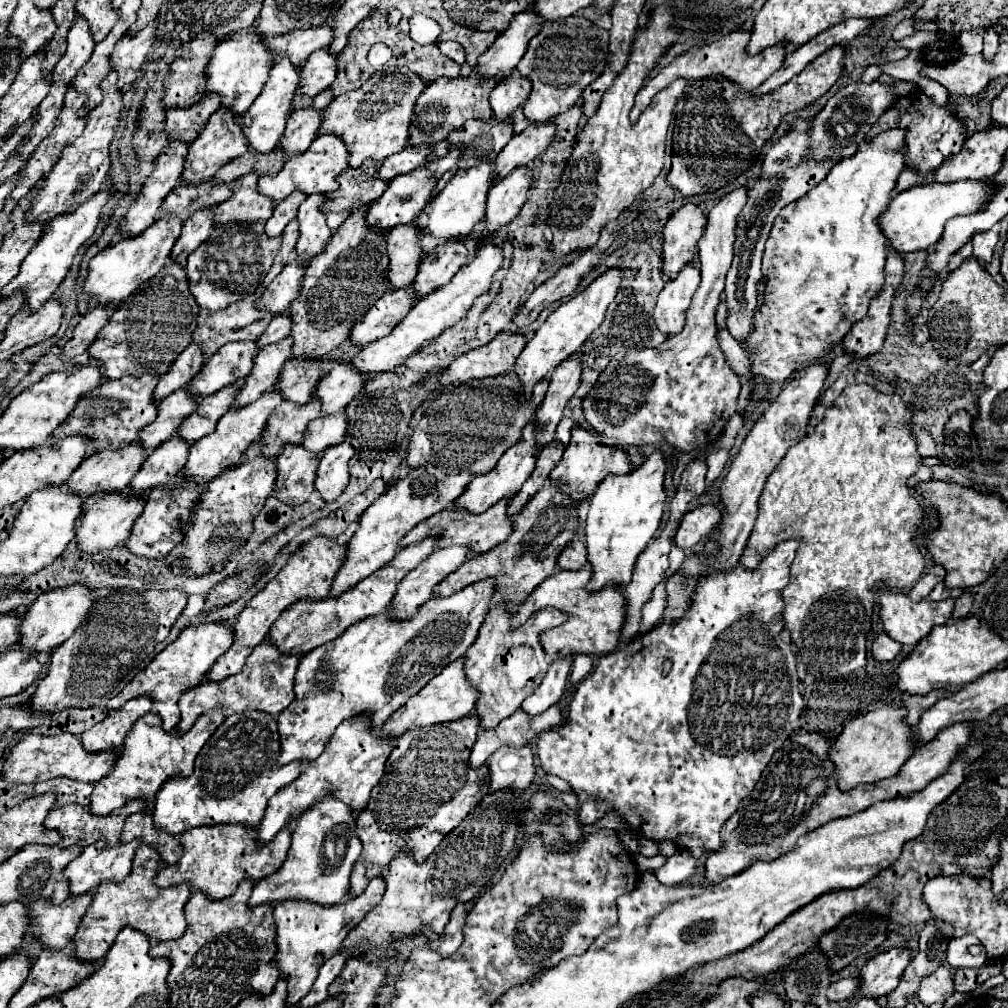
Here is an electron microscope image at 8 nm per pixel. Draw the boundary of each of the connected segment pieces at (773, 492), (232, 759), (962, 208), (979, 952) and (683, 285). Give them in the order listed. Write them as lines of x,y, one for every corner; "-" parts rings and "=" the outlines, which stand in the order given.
868,384
848,386
844,390
844,394
836,400
836,404
826,410
826,416
816,426
814,434
808,434
796,446
792,446
788,450
788,454
784,456
784,460
776,466
776,470
766,480
766,486
764,486
764,490
760,494
760,500
758,500
758,518
754,522
754,530
752,530
752,534
748,538
748,544
744,548
744,554
740,556
740,562
742,562
744,568
754,570
754,568
758,568
760,560
768,552
774,550
774,546
778,542
784,542
784,540
790,540
790,538
800,540
800,548
796,552
796,560
792,562
790,584
782,590
782,598
784,598
782,618
784,618
784,628
790,632
792,644
796,646
796,650
800,652
800,656
802,656
802,660
806,664
806,672
812,674
816,680
822,680
822,682
838,680
838,678
842,678
842,676
846,676
846,674
862,668
862,664
866,662
866,638
870,634
870,622
872,622
872,612
874,612
874,604
876,604
874,594
878,590
910,590
914,586
914,582
924,572
924,556
918,552
916,544
912,542
912,536
914,536
916,528
928,518
928,514
922,510
918,498
906,486
908,476
912,476
920,468
920,460
922,460
920,454
916,452
916,442
914,442
914,438
912,438
912,434
908,430
910,418
912,418
912,410
902,404
900,396
896,396
896,394
880,394
880,392
876,392
=
246,712
246,714
232,714
228,716
218,730
210,736
210,740
200,750
194,772
188,778
176,776
162,786
154,800
152,820
156,830
164,830
172,836
178,836
196,826
214,826
214,824
242,824
246,828
256,828
264,816
268,800
290,782
300,776
302,762
290,762
282,768
276,766
280,754
280,738
276,728
276,718
266,712
=
966,180
966,182
954,182
954,184
922,184
922,186
912,186
900,194
896,194
890,200
890,206
882,212
882,218
878,218
880,230
886,238
886,244
890,244
896,252
908,254
916,250
928,250
938,238
942,236
944,224
960,214
974,214
978,212
992,196
994,186
988,182
976,182
976,180
=
974,936
952,938
948,944
946,962
952,968
980,968
986,964
986,960
986,952
=
684,266
684,270
670,280
664,290
658,294
654,308
654,324
662,334
676,336
684,328
686,310
694,296
694,290
700,284
700,272
694,266

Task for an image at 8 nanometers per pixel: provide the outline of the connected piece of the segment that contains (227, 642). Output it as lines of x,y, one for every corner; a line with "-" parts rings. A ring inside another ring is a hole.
200,624
200,626
188,626
182,630
178,640
168,644
140,674
134,676
128,686
106,704
108,712
118,710
124,702
138,698
138,696
150,696
154,702
154,714
162,718
162,728
166,732
172,732
180,720
180,710
178,710
178,698
198,686
206,672
214,666
214,662
232,646
234,642
234,632
230,626
224,624

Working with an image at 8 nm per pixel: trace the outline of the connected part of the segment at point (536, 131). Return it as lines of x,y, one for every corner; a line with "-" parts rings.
542,124
542,126
528,126
522,134
514,136
502,152
494,160
494,182
508,176
514,168
530,164
534,158
546,152
546,148
552,142
554,136
554,124

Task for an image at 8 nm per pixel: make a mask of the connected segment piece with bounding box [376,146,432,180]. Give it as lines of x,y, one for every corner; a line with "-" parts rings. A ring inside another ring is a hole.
408,146
406,150
386,158
386,162
380,162
376,170
376,178
392,180
398,174
408,174
420,168
428,160
430,152
432,152
430,146

